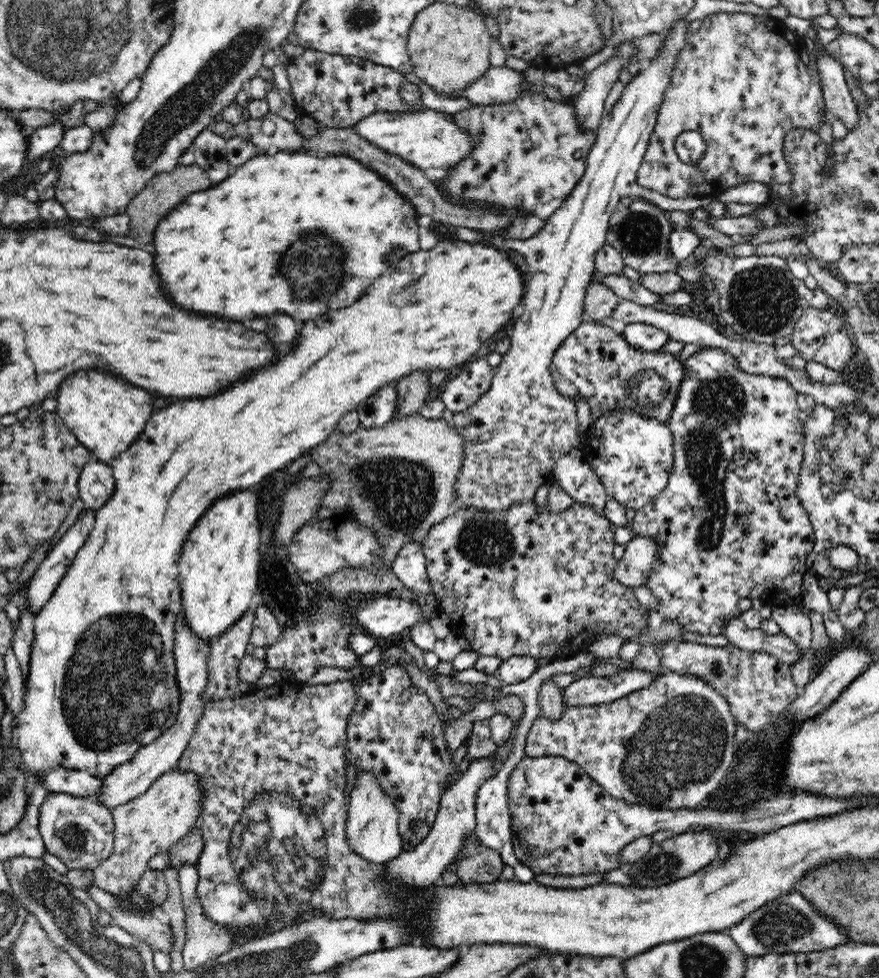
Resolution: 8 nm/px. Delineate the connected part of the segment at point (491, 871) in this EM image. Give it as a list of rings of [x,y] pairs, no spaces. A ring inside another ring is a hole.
[[[474,832],[468,834],[464,838],[460,852],[456,854],[456,873],[460,883],[486,884],[502,880],[502,872],[506,865],[500,853],[493,848],[478,844],[478,841]]]

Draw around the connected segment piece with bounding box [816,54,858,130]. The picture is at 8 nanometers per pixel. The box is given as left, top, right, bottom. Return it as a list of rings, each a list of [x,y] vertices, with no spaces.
[[[830,55],[816,60],[823,97],[828,110],[844,122],[847,130],[858,126],[858,107],[846,83],[843,66]]]

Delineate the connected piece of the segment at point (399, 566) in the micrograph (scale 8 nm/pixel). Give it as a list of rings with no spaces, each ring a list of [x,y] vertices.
[[[408,542],[394,559],[392,572],[420,599],[432,594],[422,542]]]

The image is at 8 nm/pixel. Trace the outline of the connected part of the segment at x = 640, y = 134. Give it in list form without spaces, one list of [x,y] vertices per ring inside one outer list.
[[[683,18],[676,20],[672,28],[668,28],[664,33],[662,54],[650,60],[648,68],[641,70],[625,85],[626,90],[619,97],[618,104],[615,104],[608,114],[603,116],[596,129],[596,142],[588,152],[584,176],[580,178],[576,188],[566,196],[561,206],[545,220],[546,224],[540,228],[540,232],[524,240],[508,239],[491,234],[491,232],[484,232],[488,234],[490,242],[496,248],[514,251],[522,257],[528,265],[528,283],[525,286],[519,315],[509,329],[511,347],[503,354],[501,363],[496,367],[490,389],[480,396],[474,406],[467,408],[462,414],[453,414],[451,427],[464,441],[462,466],[455,480],[455,493],[453,494],[454,501],[460,504],[459,508],[475,508],[481,512],[502,512],[518,502],[533,502],[538,488],[544,484],[550,484],[550,472],[558,458],[584,446],[578,434],[576,405],[574,401],[562,397],[556,391],[549,364],[562,341],[577,330],[586,318],[583,309],[585,293],[596,271],[595,253],[608,241],[613,210],[621,204],[620,199],[630,196],[634,199],[646,200],[668,213],[673,210],[691,212],[700,207],[706,207],[714,200],[712,197],[694,198],[693,196],[670,198],[636,183],[636,174],[654,130],[665,88],[670,80],[670,73],[675,69],[678,54],[682,52],[682,47],[685,47],[688,38],[689,23]]]

